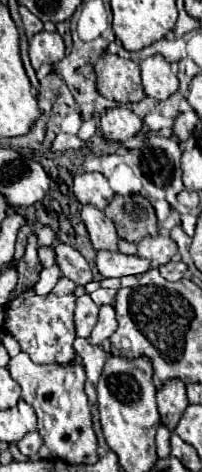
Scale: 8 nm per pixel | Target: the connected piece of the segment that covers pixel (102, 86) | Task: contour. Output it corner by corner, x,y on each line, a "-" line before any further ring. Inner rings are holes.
105,52
95,64
95,74
97,92
117,104
133,104
145,96
141,86
141,70
131,60

